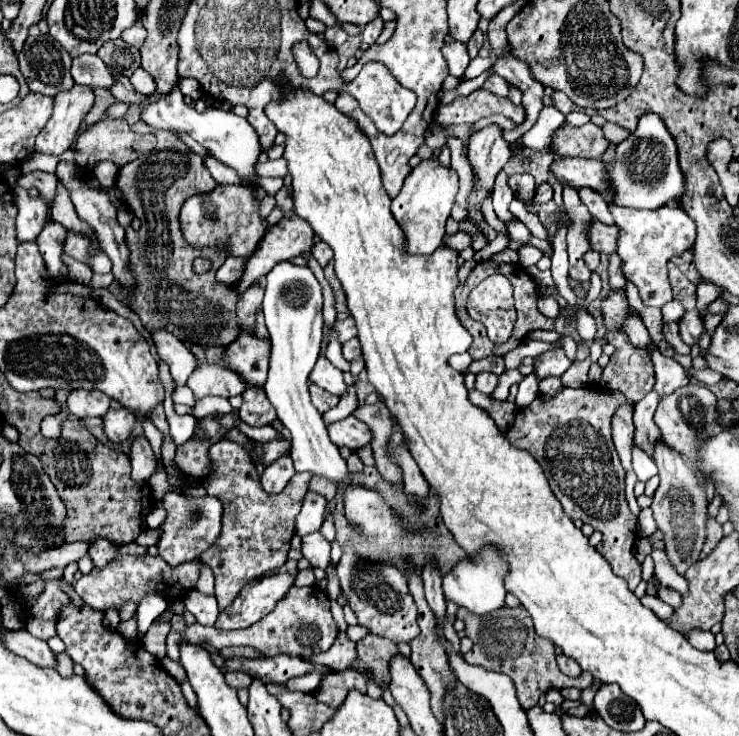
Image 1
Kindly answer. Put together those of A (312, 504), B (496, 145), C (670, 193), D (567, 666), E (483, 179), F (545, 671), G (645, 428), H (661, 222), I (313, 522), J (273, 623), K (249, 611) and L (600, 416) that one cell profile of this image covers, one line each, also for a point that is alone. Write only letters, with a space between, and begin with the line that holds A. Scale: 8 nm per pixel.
A I
B E
C
D
F
G
H
J
K
L

